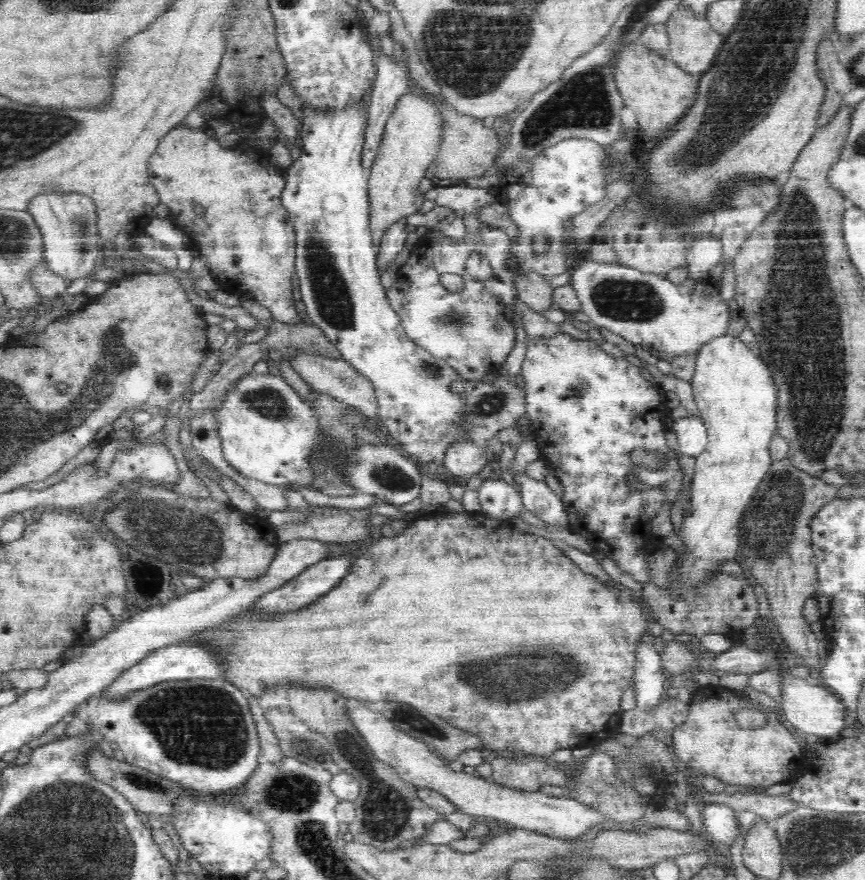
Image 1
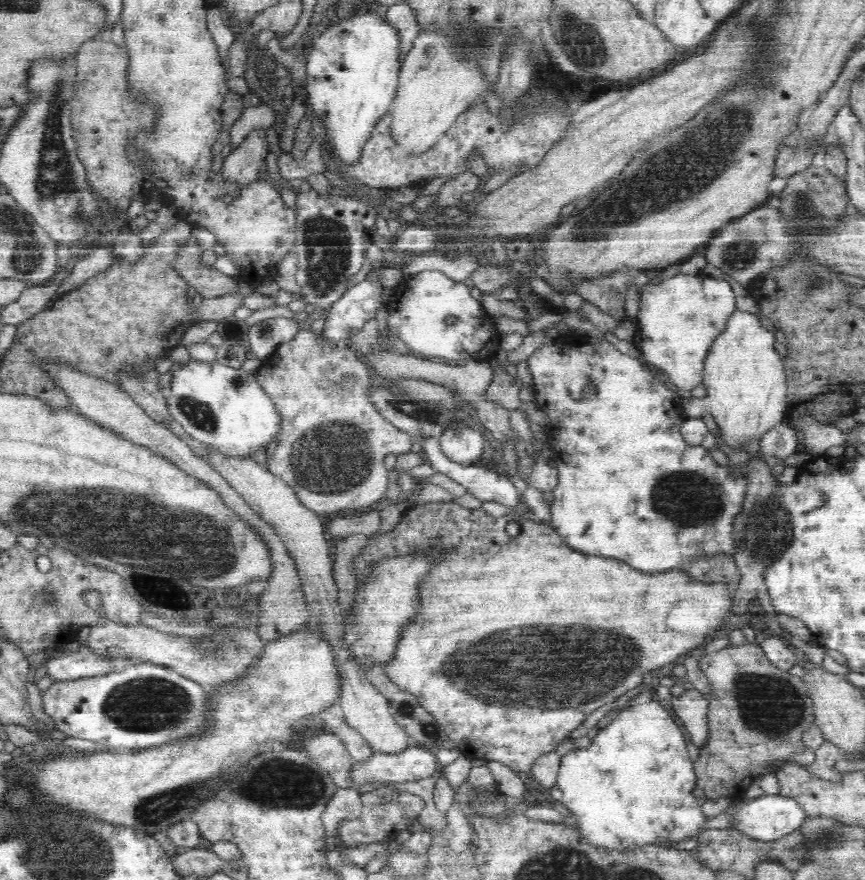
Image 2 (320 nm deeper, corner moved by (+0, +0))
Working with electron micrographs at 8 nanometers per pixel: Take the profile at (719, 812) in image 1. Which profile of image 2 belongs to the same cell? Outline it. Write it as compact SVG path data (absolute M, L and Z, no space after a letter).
M780 794L762 795L757 798L744 799L740 806L737 806L732 816L731 830L754 840L773 841L792 834L794 830L800 829L809 816L803 814L802 808L794 799L786 798Z

